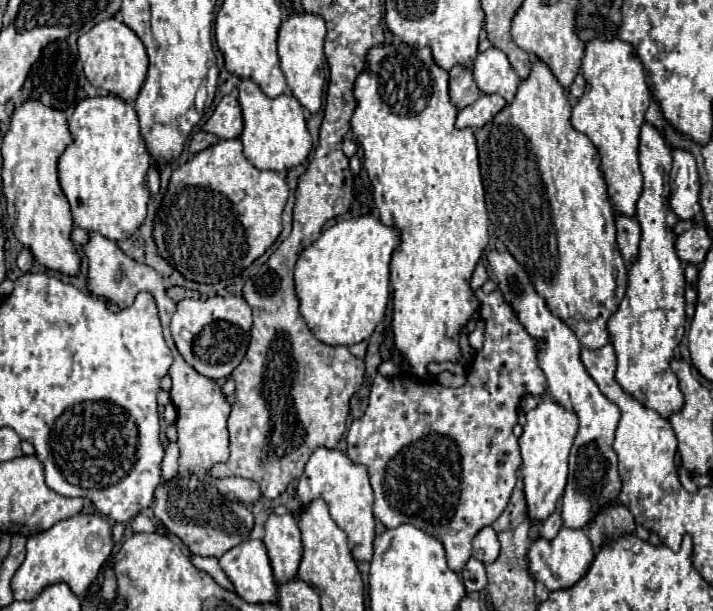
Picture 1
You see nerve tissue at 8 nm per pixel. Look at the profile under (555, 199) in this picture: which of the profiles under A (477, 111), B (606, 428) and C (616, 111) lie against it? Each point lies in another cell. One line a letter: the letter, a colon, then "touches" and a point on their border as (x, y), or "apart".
A: touches (491, 120)
B: touches (542, 297)
C: touches (599, 160)

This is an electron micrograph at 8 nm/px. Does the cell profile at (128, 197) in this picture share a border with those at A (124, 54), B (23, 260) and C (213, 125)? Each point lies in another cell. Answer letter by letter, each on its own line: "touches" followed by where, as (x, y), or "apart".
A: touches (118, 96)
B: apart
C: apart

